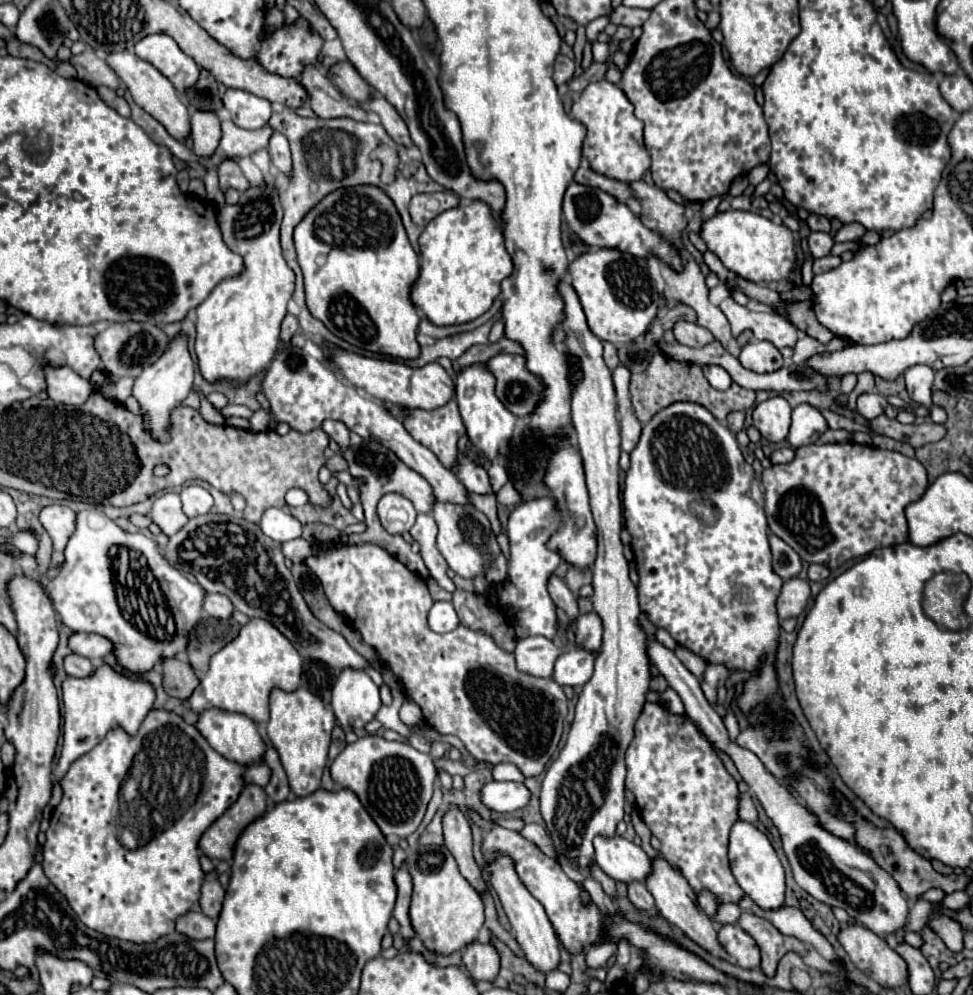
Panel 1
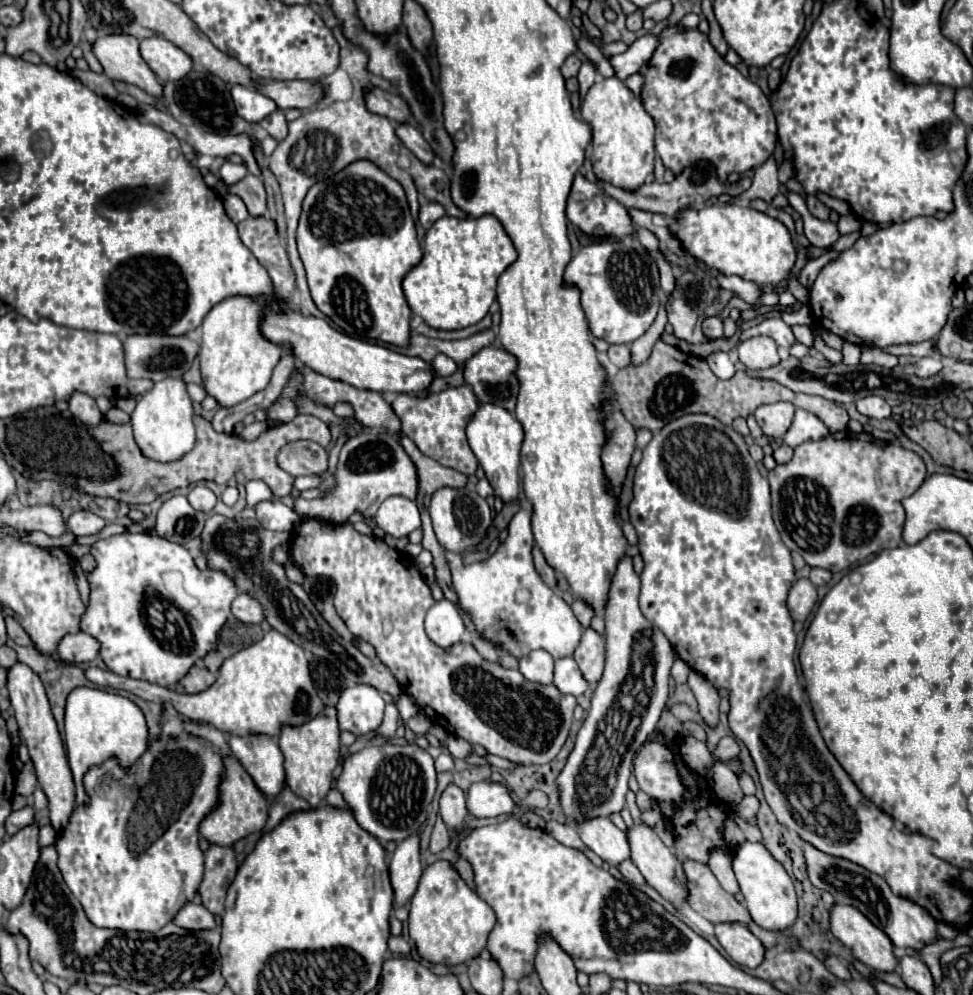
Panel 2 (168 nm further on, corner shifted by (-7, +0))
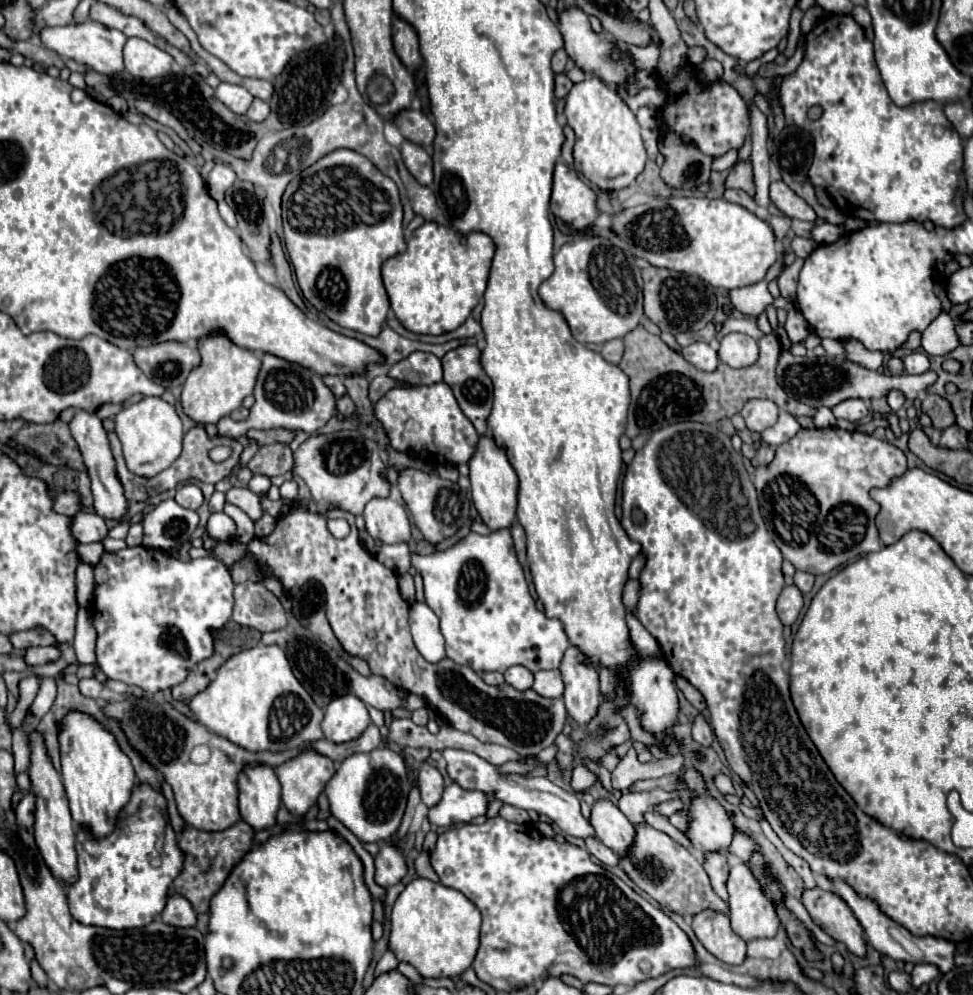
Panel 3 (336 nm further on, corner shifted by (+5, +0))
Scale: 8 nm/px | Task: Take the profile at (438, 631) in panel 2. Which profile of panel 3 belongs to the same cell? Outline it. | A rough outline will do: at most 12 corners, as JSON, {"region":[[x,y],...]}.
{"region":[[410,605],[416,649],[428,663],[444,659],[440,623],[428,605]]}

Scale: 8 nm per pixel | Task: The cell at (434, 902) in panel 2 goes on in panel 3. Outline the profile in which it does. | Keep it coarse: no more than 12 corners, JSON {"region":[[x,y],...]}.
{"region":[[416,877],[390,913],[388,949],[422,977],[474,961],[480,911]]}

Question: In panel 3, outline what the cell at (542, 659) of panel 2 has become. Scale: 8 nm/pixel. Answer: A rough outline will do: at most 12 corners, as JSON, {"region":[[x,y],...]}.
{"region":[[520,665],[504,673],[506,683],[518,691],[532,687],[532,675]]}

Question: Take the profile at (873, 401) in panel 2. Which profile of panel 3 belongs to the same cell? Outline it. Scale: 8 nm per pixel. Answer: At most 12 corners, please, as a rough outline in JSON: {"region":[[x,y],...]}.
{"region":[[862,399],[842,401],[832,409],[836,419],[860,421],[868,415]]}

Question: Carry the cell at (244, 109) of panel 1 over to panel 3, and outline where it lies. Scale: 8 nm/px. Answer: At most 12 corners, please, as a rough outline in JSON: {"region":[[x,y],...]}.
{"region":[[220,83],[216,97],[244,115],[254,97],[242,85]]}

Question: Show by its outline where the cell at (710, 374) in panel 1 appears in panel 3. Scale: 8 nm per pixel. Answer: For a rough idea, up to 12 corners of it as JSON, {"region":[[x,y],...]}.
{"region":[[702,341],[684,347],[682,355],[700,371],[712,371],[718,355]]}

